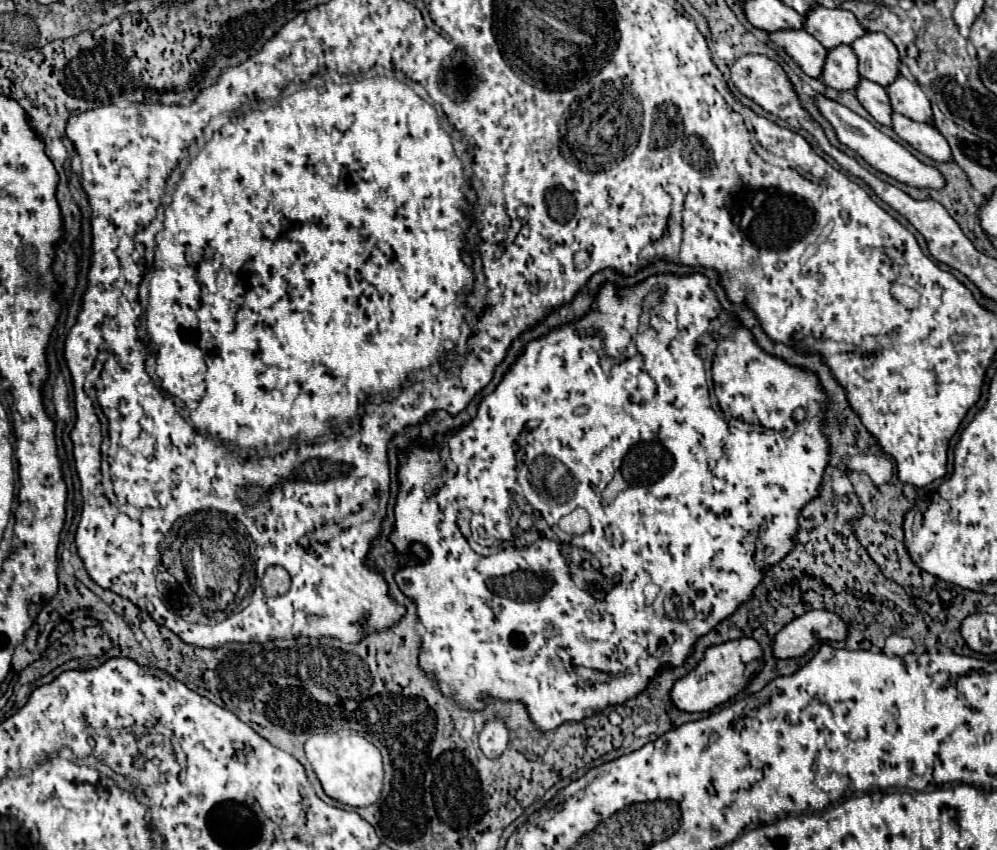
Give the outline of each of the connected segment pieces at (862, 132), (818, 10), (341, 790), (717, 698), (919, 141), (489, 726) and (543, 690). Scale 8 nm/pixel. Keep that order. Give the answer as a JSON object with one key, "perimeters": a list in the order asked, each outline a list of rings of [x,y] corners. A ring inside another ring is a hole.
{"perimeters":[[[[814,93],[814,103],[820,111],[820,115],[834,127],[836,137],[842,145],[850,147],[852,151],[856,151],[868,165],[872,165],[876,171],[882,171],[902,183],[914,185],[914,187],[932,187],[932,189],[942,189],[942,175],[938,173],[938,169],[928,167],[924,163],[920,163],[910,151],[906,151],[900,143],[896,143],[894,139],[890,139],[888,135],[884,135],[882,131],[878,131],[870,121],[866,121],[864,117],[856,115],[854,111],[850,111],[848,107],[840,105],[834,99],[828,99],[822,93]]],[[[818,3],[804,15],[804,31],[816,37],[826,49],[832,49],[840,43],[848,45],[854,41],[854,37],[864,33],[854,13],[844,9],[828,9]]],[[[352,729],[314,733],[304,743],[304,753],[328,797],[350,807],[368,807],[380,798],[384,779],[382,753],[360,733]]],[[[736,639],[708,647],[704,651],[702,661],[688,675],[674,681],[670,689],[670,699],[674,707],[688,713],[702,713],[732,699],[738,691],[746,687],[746,665],[750,665],[760,657],[762,657],[760,645],[754,639]]],[[[892,113],[892,127],[900,139],[910,143],[916,151],[932,157],[934,161],[952,161],[946,139],[930,123],[912,121],[900,113]]],[[[494,717],[494,719],[486,721],[480,735],[478,735],[480,749],[490,759],[502,755],[502,751],[508,745],[508,739],[510,739],[510,731],[508,731],[506,723],[500,717]]],[[[694,273],[688,277],[656,275],[656,277],[646,279],[646,283],[664,285],[668,293],[662,297],[662,305],[652,309],[650,327],[648,327],[648,331],[642,333],[636,357],[620,361],[620,363],[612,365],[608,373],[604,373],[604,369],[600,367],[600,355],[604,353],[602,337],[598,337],[598,335],[596,337],[592,337],[592,335],[580,337],[578,323],[558,327],[558,329],[550,331],[546,337],[530,341],[526,345],[524,353],[516,359],[516,363],[506,373],[504,381],[494,389],[494,393],[484,397],[472,423],[468,423],[458,433],[448,437],[450,459],[456,465],[456,469],[450,477],[440,481],[436,487],[428,489],[428,485],[434,481],[434,475],[444,475],[440,458],[436,459],[438,455],[427,453],[432,451],[431,449],[419,449],[418,451],[418,447],[410,447],[406,453],[400,455],[398,469],[400,487],[398,501],[394,507],[396,525],[394,525],[394,531],[390,535],[390,541],[394,543],[394,547],[398,551],[408,549],[408,545],[412,541],[420,541],[428,547],[430,559],[426,563],[420,563],[416,557],[412,557],[410,567],[396,573],[396,583],[402,589],[402,593],[412,597],[414,603],[418,605],[420,625],[424,627],[422,649],[420,649],[422,669],[434,673],[434,679],[438,683],[450,685],[450,693],[464,709],[482,711],[484,709],[484,701],[482,701],[484,695],[504,699],[504,701],[520,699],[528,705],[528,713],[530,713],[532,721],[538,725],[538,729],[550,731],[550,729],[556,729],[558,725],[562,725],[562,721],[570,721],[570,719],[580,721],[578,713],[586,713],[586,709],[602,709],[602,705],[622,705],[622,701],[626,701],[626,697],[634,697],[634,693],[638,693],[638,689],[642,689],[642,685],[646,685],[646,681],[650,681],[650,677],[654,677],[654,669],[658,669],[658,665],[662,665],[662,661],[670,661],[670,665],[682,665],[682,661],[690,655],[694,641],[698,637],[702,637],[702,633],[708,633],[710,629],[714,629],[722,619],[732,615],[734,609],[738,609],[744,601],[748,601],[752,597],[754,587],[762,581],[762,569],[778,563],[794,547],[792,535],[798,531],[798,513],[810,499],[814,499],[818,495],[822,473],[824,473],[824,469],[828,465],[828,457],[830,457],[826,437],[822,437],[822,393],[818,393],[818,381],[814,381],[814,377],[810,377],[810,373],[802,373],[802,369],[794,369],[788,363],[778,361],[778,357],[770,357],[768,353],[762,353],[762,349],[758,349],[758,345],[754,345],[754,337],[750,337],[750,331],[746,331],[744,327],[740,327],[734,333],[732,333],[732,327],[712,327],[714,319],[718,317],[718,313],[722,309],[720,309],[716,295],[710,291],[708,279],[704,275],[700,275],[700,273]],[[704,333],[712,335],[712,339],[716,339],[716,343],[718,343],[718,349],[716,349],[714,359],[712,359],[712,381],[714,381],[714,395],[716,395],[716,401],[718,401],[722,415],[718,415],[710,407],[704,365],[702,365],[700,357],[696,355],[696,343]],[[798,407],[802,407],[806,411],[806,419],[802,419],[802,423],[796,423],[792,419],[792,413]],[[532,419],[538,419],[540,425],[528,433],[526,449],[522,455],[522,465],[518,469],[518,459],[516,459],[518,439],[520,439],[520,433],[526,427],[526,423]],[[616,471],[620,471],[624,475],[624,479],[628,481],[628,487],[624,491],[620,491],[618,497],[608,507],[602,507],[600,493],[602,493],[604,485],[608,485],[608,481],[612,479],[612,475]],[[576,507],[584,507],[590,513],[592,527],[584,535],[568,537],[566,533],[562,533],[558,529],[558,519],[562,515],[566,515],[568,511],[574,511]],[[522,511],[540,511],[540,515],[550,525],[552,533],[560,537],[560,541],[550,541],[546,535],[540,535],[536,541],[528,541],[528,535],[516,529],[518,513],[522,513]],[[560,543],[568,543],[572,547],[586,549],[600,563],[598,567],[592,567],[592,571],[602,573],[606,579],[620,577],[620,583],[614,589],[610,589],[606,595],[602,595],[602,589],[598,585],[590,587],[592,595],[588,595],[588,591],[584,591],[584,589],[578,589],[578,585],[574,583],[574,579],[570,575],[570,567],[560,553]],[[646,583],[656,583],[660,587],[660,593],[652,605],[644,603]],[[668,593],[686,595],[694,607],[694,613],[696,613],[694,619],[688,619],[688,621],[670,619],[664,611],[664,597]],[[556,647],[562,647],[568,651],[572,667],[582,665],[588,669],[602,669],[602,671],[612,673],[612,677],[606,683],[596,683],[596,685],[588,683],[584,687],[578,687],[576,685],[578,679],[566,671],[566,667],[562,665],[562,659],[556,653]]]]}

